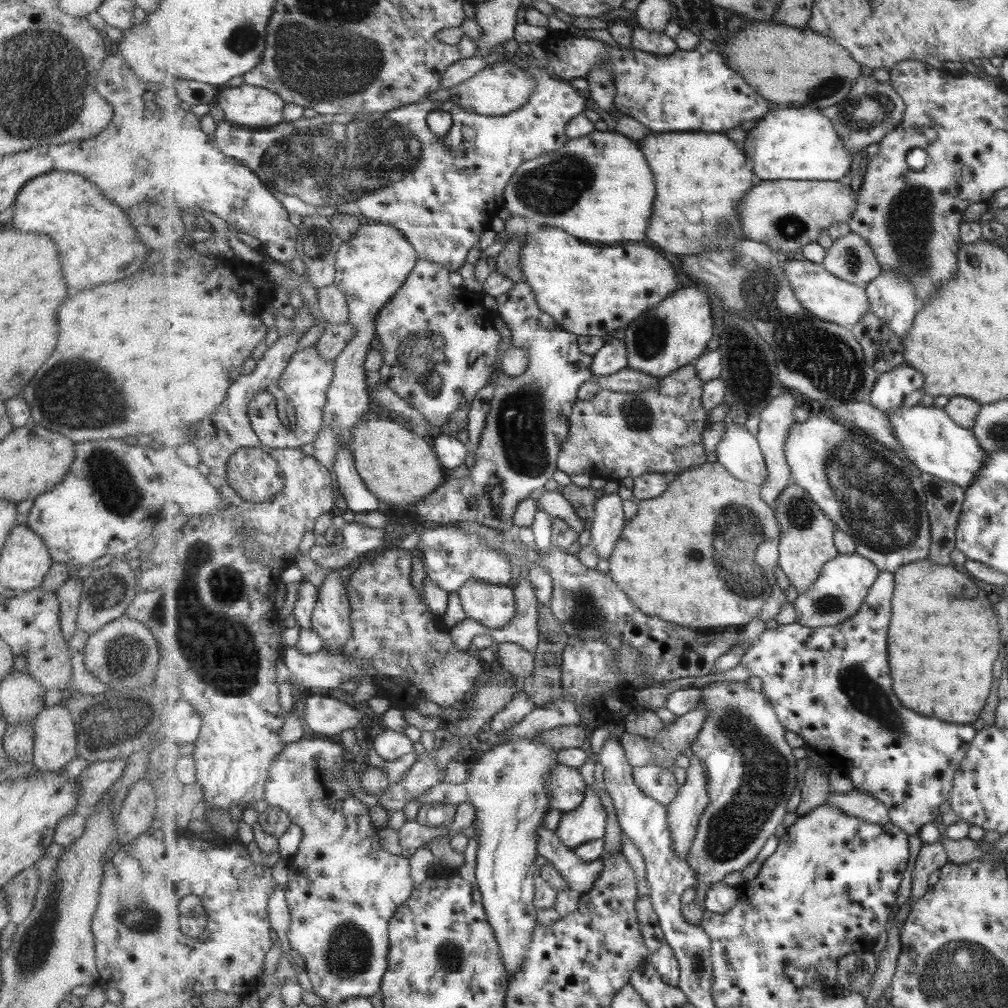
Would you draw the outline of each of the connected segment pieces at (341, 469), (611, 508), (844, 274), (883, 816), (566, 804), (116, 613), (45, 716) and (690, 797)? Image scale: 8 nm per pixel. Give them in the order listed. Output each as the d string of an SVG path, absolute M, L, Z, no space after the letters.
M351 444L345 445L336 460L336 480L338 481L338 489L342 496L347 499L348 507L353 513L363 514L363 512L375 512L382 510L379 498L367 490L365 482L361 480L357 468L355 468L355 460L351 454Z
M617 493L603 495L596 500L590 527L591 543L600 560L609 560L623 536L627 516L623 512L623 498Z
M853 230L834 241L822 263L837 277L856 285L867 285L883 272L871 243Z
M856 788L845 794L831 794L831 798L827 798L827 806L841 809L843 813L869 823L891 823L888 807L872 795Z
M557 763L550 772L547 789L551 807L563 814L580 808L589 786L583 782L579 769Z
M115 559L93 570L82 582L81 596L76 618L77 630L91 634L104 624L124 614L131 599L138 591L138 566L126 560Z
M61 704L43 706L32 722L32 765L39 770L60 771L76 756L74 719Z
M693 754L690 757L688 776L679 795L668 807L669 827L673 836L673 848L679 858L687 858L697 834L697 826L709 807L709 778L703 761Z

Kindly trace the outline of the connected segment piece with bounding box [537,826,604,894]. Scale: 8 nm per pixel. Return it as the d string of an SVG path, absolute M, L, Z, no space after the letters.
M541 826L537 831L539 854L569 881L570 888L582 894L593 890L603 868L602 860L581 861L573 849L567 848L556 831Z

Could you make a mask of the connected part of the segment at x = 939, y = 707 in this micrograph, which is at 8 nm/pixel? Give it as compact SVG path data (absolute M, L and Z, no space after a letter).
M928 558L902 566L896 573L897 590L893 598L893 622L889 628L889 658L895 680L895 694L903 706L925 716L939 716L947 722L972 723L991 690L991 664L997 658L999 626L985 592L973 578L953 565L935 564Z

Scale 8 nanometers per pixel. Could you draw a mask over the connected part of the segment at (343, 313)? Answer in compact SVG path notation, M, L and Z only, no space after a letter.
M335 284L319 289L318 292L319 307L327 324L341 326L350 322L349 304L345 292Z

